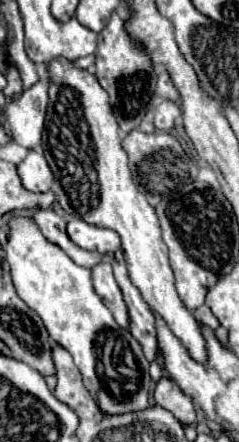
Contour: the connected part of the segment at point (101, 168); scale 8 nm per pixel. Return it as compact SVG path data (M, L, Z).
M64 57L52 59L46 69L50 77L50 101L42 133L42 149L54 173L52 191L68 215L80 217L96 227L112 229L120 235L130 279L140 289L144 301L152 311L166 319L168 327L186 345L190 355L200 363L206 363L206 345L200 327L174 287L174 273L170 271L156 211L132 181L128 157L120 145L122 137L118 121L108 103L108 93L92 73L76 67Z

